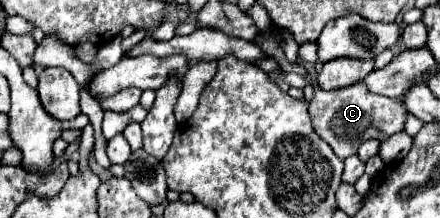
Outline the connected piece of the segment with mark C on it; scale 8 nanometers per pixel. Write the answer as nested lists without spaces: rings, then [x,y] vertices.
[[[262,32],[260,34],[260,42],[258,46],[262,46],[262,50],[266,50],[268,56],[272,56],[284,72],[296,72],[300,74],[308,84],[312,84],[314,88],[314,98],[310,100],[308,112],[312,116],[312,126],[316,130],[316,134],[334,150],[334,154],[344,160],[352,154],[356,154],[358,146],[368,140],[368,138],[376,138],[376,140],[386,140],[390,134],[398,132],[404,128],[404,120],[406,120],[406,108],[402,106],[400,98],[386,98],[386,96],[378,96],[372,94],[370,90],[366,90],[366,86],[352,84],[348,88],[340,88],[340,90],[322,90],[320,84],[304,70],[302,64],[290,64],[278,44],[278,40],[270,34],[270,32]]]

